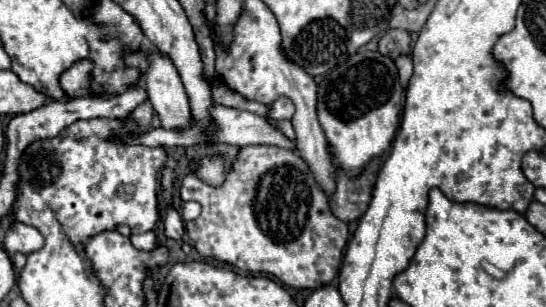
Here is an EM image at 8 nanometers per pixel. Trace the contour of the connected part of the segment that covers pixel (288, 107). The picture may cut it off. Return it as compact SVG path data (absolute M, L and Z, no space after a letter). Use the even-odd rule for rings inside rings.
M280 96L272 104L268 104L268 118L272 118L272 120L290 120L292 114L294 114L294 106L284 96Z

